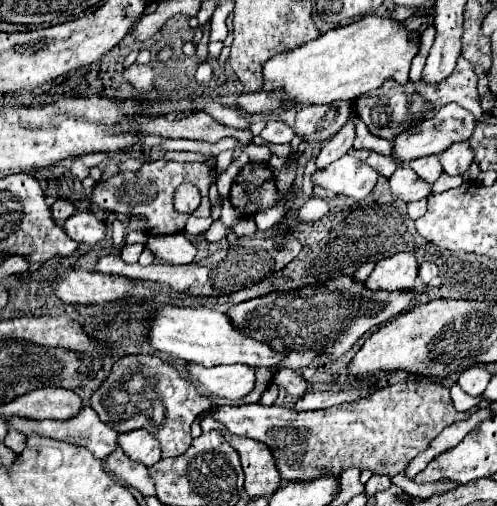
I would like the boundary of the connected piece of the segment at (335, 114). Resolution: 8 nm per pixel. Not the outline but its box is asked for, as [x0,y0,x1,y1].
[295,100,351,144]

